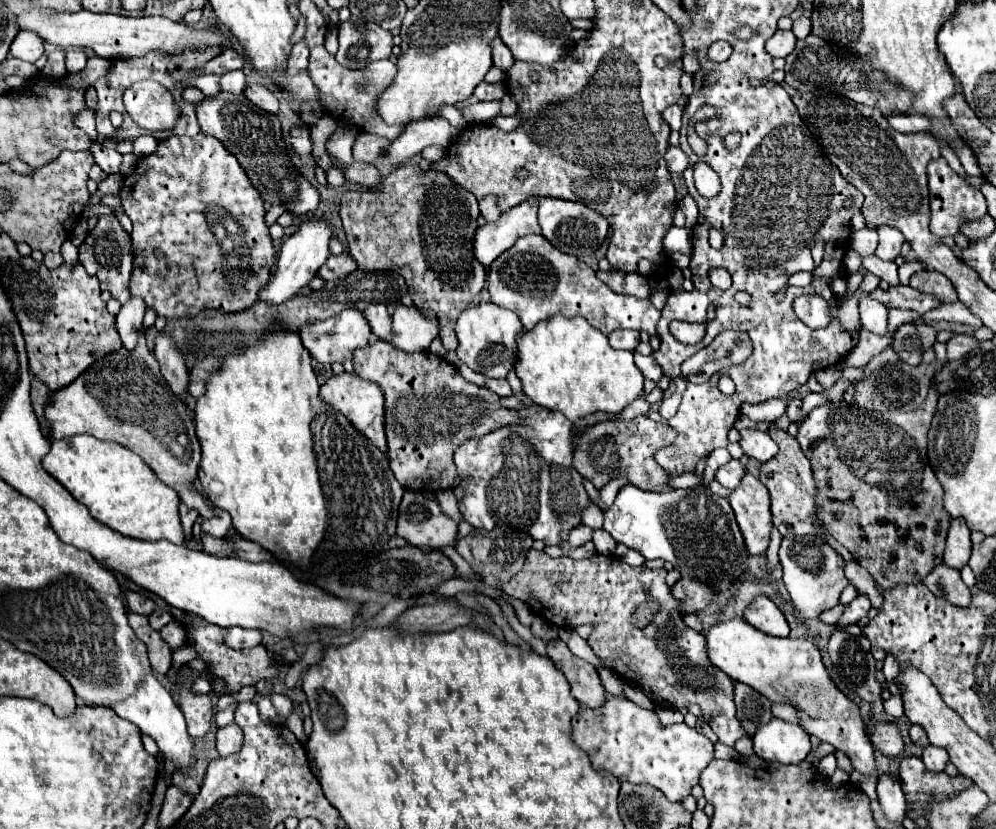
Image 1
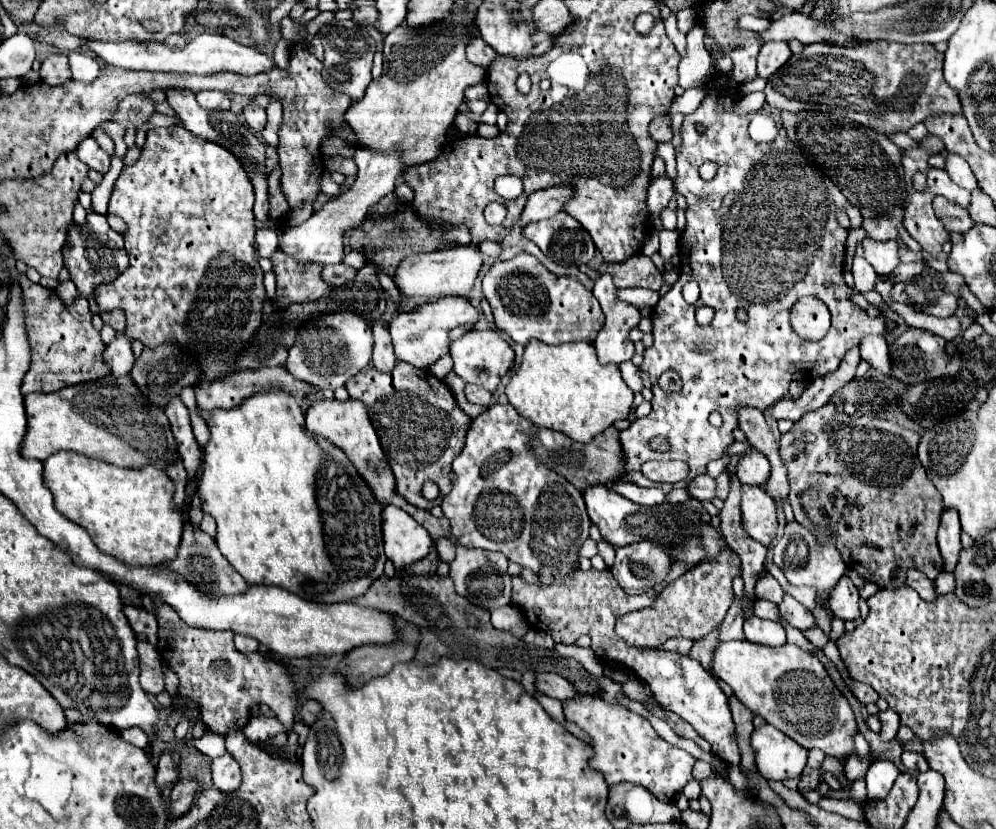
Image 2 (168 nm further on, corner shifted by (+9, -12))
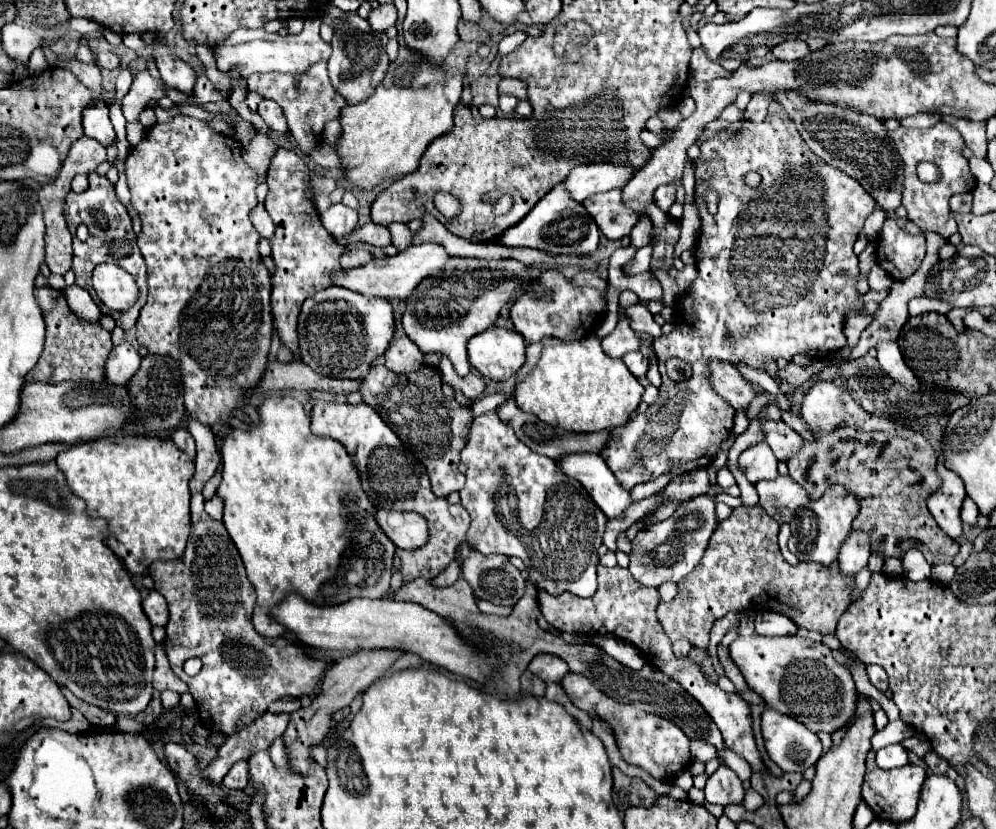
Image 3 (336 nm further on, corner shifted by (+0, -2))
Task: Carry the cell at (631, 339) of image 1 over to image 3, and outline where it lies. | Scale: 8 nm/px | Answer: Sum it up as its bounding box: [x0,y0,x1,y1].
[601,314,643,358]

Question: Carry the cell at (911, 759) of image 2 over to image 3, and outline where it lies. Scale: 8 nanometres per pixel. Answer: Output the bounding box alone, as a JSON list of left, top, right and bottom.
[925,752,947,774]

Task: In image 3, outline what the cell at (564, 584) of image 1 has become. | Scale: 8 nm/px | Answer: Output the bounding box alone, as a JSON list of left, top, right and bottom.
[539,564,763,770]

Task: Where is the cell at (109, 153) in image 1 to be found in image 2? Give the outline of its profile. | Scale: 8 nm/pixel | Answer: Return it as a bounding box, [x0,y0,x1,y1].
[76,136,110,174]

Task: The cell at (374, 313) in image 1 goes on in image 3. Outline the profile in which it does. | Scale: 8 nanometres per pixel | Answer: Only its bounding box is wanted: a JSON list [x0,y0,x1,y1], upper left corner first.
[383,336,423,374]

